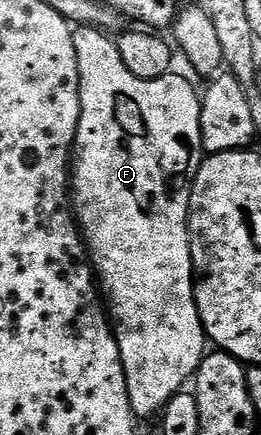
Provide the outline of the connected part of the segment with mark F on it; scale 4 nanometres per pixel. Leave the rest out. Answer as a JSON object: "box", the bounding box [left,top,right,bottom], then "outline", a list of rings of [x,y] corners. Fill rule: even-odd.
{"box":[72,27,208,419],"outline":[[[78,27],[74,29],[74,42],[80,71],[80,123],[76,131],[72,154],[72,212],[82,234],[92,272],[100,286],[101,296],[108,306],[114,336],[118,338],[124,379],[128,383],[130,406],[135,418],[142,419],[142,417],[152,416],[153,413],[154,416],[161,414],[167,403],[177,393],[181,393],[187,388],[188,382],[197,374],[200,363],[208,352],[206,330],[202,328],[198,304],[194,298],[196,270],[190,250],[190,192],[198,174],[198,168],[202,166],[204,160],[202,136],[200,135],[202,102],[199,90],[194,90],[178,74],[178,71],[171,71],[160,79],[151,81],[145,81],[132,75],[132,71],[128,71],[128,67],[124,67],[124,59],[120,59],[117,40],[109,32],[93,27]]]}

